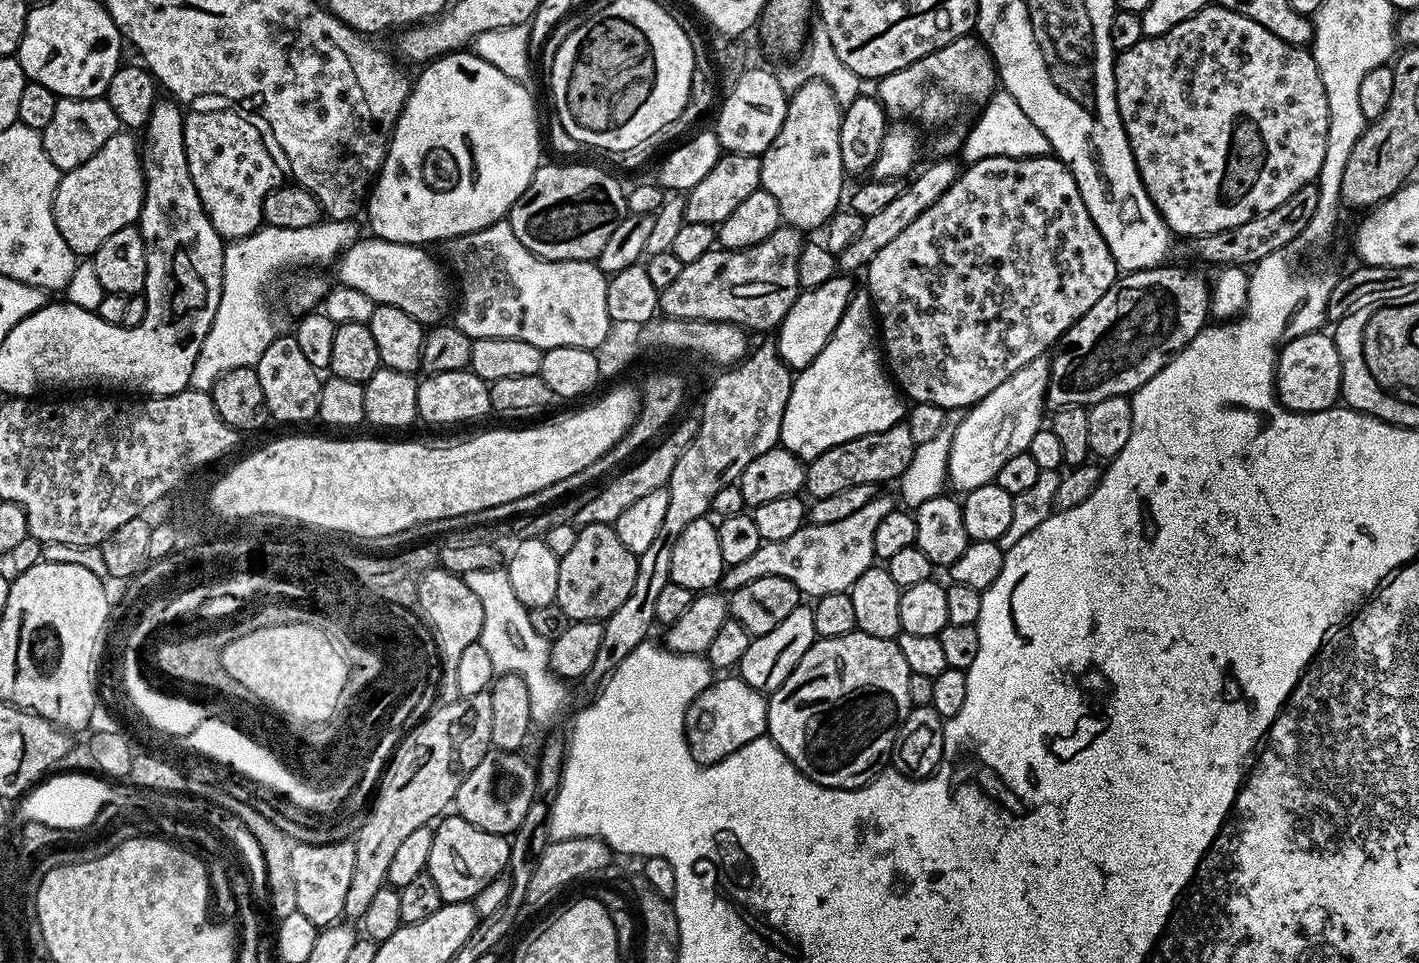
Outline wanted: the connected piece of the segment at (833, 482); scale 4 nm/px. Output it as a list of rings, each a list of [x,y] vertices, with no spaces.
[[[904,422],[890,426],[890,430],[850,438],[850,442],[830,446],[830,450],[818,454],[818,458],[810,461],[804,474],[803,491],[809,492],[812,500],[817,500],[827,498],[829,494],[838,494],[850,486],[863,484],[883,486],[887,480],[899,481],[906,466],[910,466],[914,458],[916,446],[914,438],[910,438],[908,425]]]

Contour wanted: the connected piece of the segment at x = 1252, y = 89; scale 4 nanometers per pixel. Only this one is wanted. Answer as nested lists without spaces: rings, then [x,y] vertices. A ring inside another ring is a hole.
[[[1209,6],[1198,14],[1186,18],[1186,22],[1178,22],[1178,26],[1174,26],[1174,30],[1166,30],[1166,34],[1145,36],[1143,40],[1134,42],[1130,50],[1115,57],[1115,62],[1114,86],[1118,114],[1126,130],[1126,138],[1130,142],[1138,174],[1146,186],[1146,194],[1154,202],[1160,217],[1167,222],[1168,231],[1177,237],[1191,238],[1216,234],[1218,231],[1240,226],[1242,222],[1248,222],[1255,216],[1264,215],[1285,203],[1300,187],[1313,183],[1322,170],[1322,158],[1326,158],[1326,134],[1330,126],[1330,110],[1326,106],[1326,86],[1322,86],[1318,66],[1307,47],[1291,44],[1270,34],[1266,26],[1258,26],[1258,22],[1234,10]]]

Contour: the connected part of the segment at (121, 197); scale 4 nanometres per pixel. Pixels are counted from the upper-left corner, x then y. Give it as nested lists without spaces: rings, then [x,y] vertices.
[[[128,130],[116,132],[98,154],[60,177],[52,203],[54,226],[77,258],[91,258],[110,234],[139,221],[144,205],[144,165],[141,145],[132,136]]]

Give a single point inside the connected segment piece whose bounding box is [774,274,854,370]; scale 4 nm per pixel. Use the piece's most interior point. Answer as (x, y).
(814, 315)

